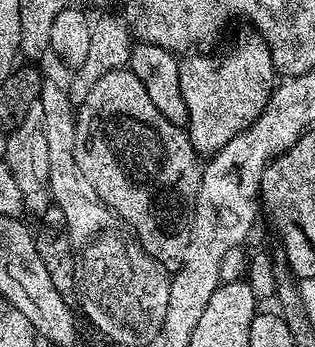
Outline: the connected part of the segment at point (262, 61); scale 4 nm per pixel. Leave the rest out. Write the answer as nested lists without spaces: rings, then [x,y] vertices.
[[[248,28],[245,31],[245,34],[237,36],[236,43],[229,50],[224,50],[221,54],[192,52],[179,59],[178,82],[182,98],[186,100],[186,112],[188,113],[186,129],[197,155],[211,156],[217,150],[221,150],[230,140],[234,140],[234,136],[250,129],[266,108],[272,91],[278,85],[278,71],[270,56],[270,48],[255,30]]]

